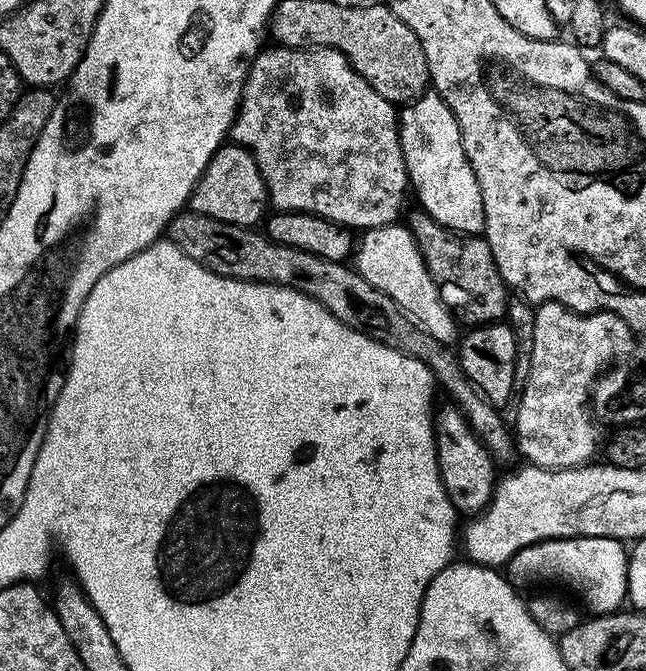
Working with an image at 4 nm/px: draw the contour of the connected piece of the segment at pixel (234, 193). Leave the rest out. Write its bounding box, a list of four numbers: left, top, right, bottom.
[195,142,268,228]

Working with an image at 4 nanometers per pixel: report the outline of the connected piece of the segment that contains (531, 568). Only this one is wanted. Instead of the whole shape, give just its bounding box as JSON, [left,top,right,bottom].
[506,536,628,616]

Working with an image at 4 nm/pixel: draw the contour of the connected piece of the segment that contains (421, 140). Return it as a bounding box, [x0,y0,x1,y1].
[399,94,484,234]

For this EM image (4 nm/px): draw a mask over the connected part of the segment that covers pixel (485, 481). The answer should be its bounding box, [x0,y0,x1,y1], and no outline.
[436,406,494,514]

